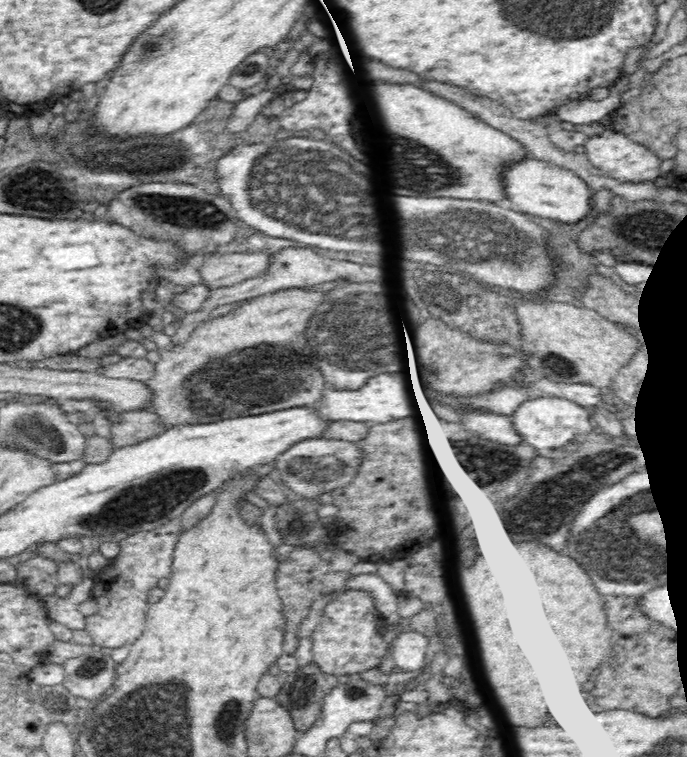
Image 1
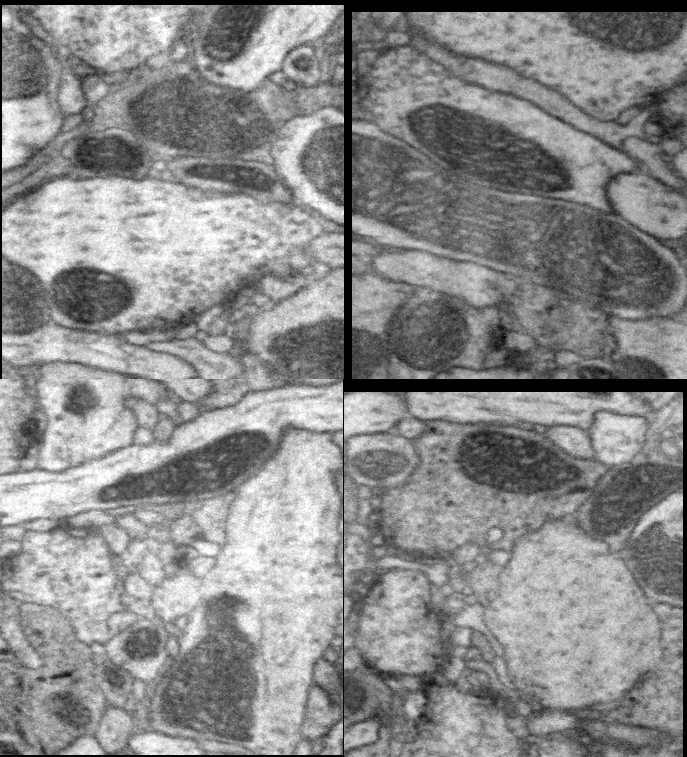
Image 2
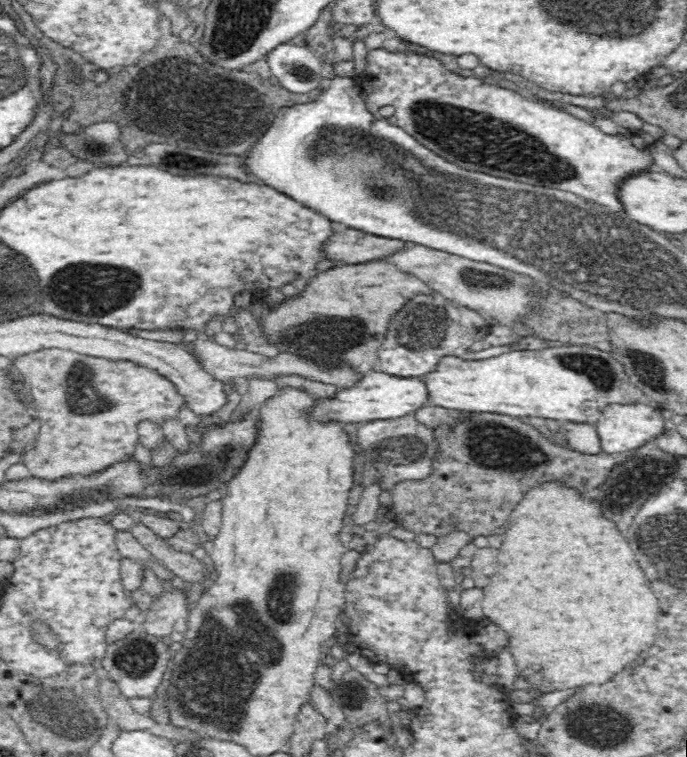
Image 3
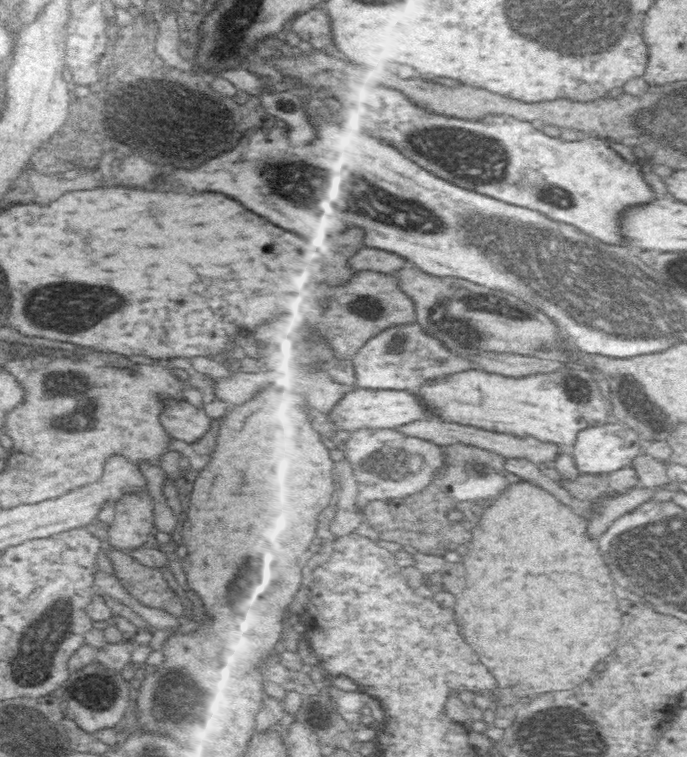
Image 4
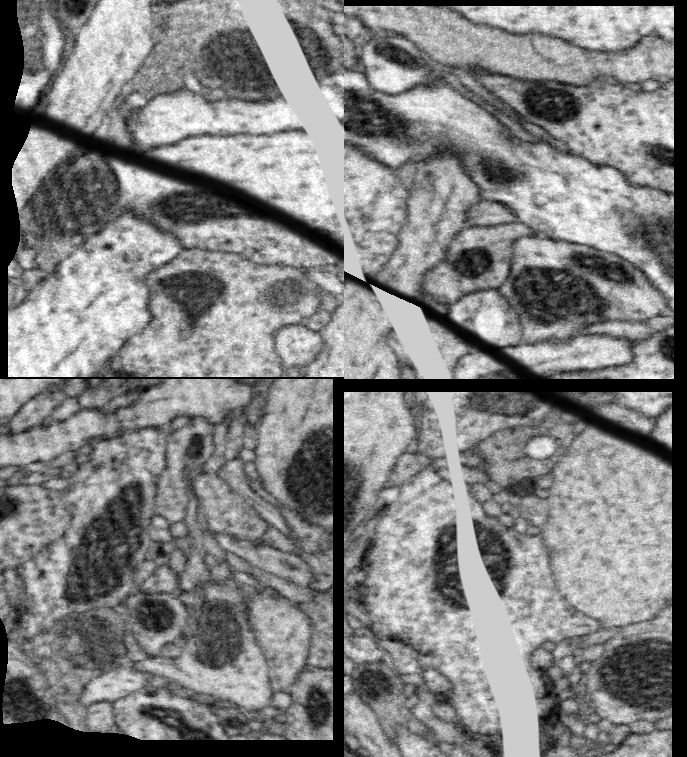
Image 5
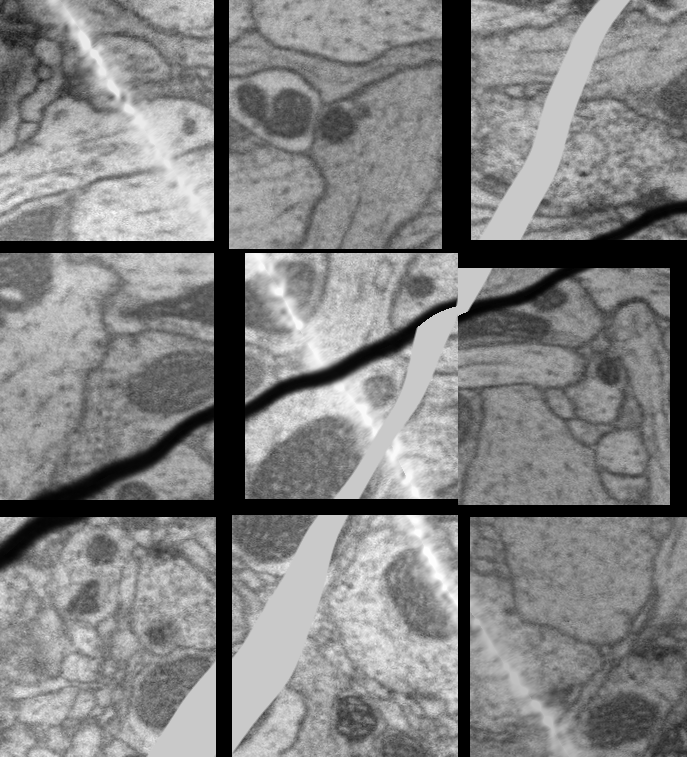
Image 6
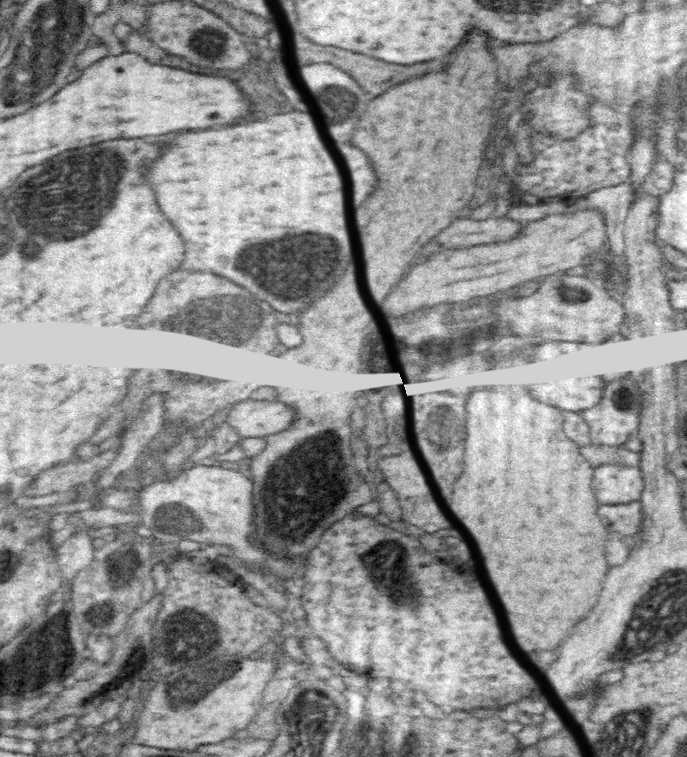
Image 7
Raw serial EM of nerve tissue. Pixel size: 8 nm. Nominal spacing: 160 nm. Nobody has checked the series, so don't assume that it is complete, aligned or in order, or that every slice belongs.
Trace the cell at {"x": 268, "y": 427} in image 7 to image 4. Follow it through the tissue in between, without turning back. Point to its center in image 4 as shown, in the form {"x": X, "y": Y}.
{"x": 184, "y": 421}

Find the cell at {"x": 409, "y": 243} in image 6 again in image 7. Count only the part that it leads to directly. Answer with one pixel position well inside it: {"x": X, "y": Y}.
{"x": 461, "y": 234}

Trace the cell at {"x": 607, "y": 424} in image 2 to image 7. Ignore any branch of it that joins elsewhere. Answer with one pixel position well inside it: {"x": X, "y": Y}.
{"x": 612, "y": 485}

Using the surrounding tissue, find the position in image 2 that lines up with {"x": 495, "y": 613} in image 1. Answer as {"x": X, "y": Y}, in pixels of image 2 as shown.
{"x": 586, "y": 605}

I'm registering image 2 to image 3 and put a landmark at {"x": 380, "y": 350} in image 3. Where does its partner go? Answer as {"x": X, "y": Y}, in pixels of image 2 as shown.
{"x": 388, "y": 362}

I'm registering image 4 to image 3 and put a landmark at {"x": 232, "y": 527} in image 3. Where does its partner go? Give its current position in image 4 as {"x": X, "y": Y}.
{"x": 201, "y": 551}

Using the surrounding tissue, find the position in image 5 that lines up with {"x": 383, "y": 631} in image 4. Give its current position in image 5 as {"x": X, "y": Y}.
{"x": 448, "y": 586}

